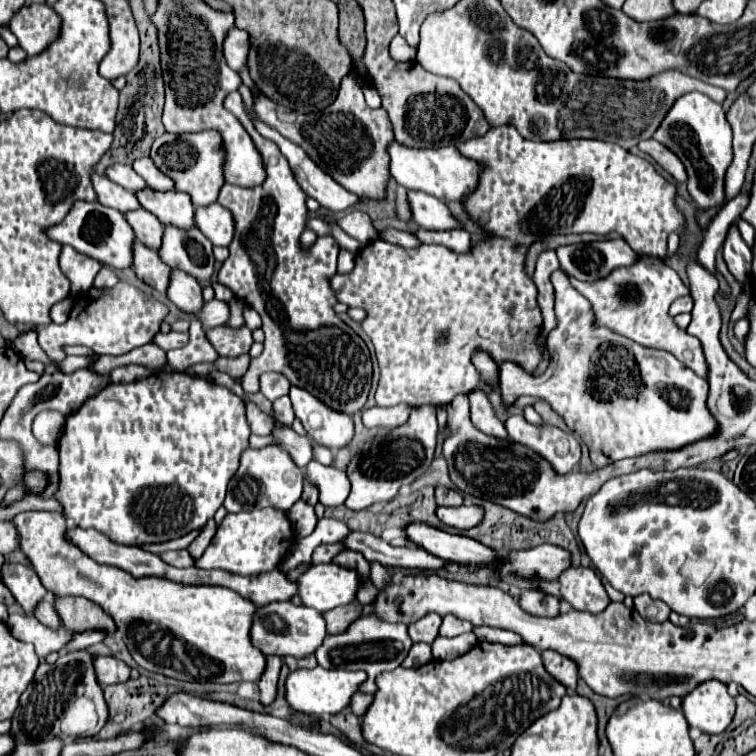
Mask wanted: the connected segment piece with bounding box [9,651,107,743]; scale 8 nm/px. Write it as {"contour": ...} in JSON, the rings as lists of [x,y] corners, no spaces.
{"contour":[[[75,651],[75,653],[61,655],[55,665],[41,663],[39,669],[35,671],[33,681],[29,683],[29,687],[19,699],[19,707],[13,715],[9,735],[13,737],[15,743],[39,743],[39,741],[61,737],[61,715],[69,705],[69,701],[81,695],[89,697],[95,703],[97,715],[99,715],[99,723],[95,731],[99,731],[107,723],[107,703],[103,699],[103,689],[95,677],[93,657],[87,651]]]}

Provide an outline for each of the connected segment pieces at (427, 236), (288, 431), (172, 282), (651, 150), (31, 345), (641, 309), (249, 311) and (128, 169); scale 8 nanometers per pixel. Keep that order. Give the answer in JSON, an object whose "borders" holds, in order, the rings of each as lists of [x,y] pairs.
{"borders":[[[[423,227],[411,231],[421,243],[439,243],[439,245],[445,245],[457,253],[461,251],[467,251],[469,249],[469,233],[463,231],[463,229],[451,229],[451,231],[427,231]]],[[[277,423],[277,429],[275,429],[273,437],[275,437],[275,443],[281,445],[291,455],[291,459],[297,463],[297,467],[305,469],[307,463],[313,459],[313,443],[311,443],[311,439],[297,435],[291,427],[281,427]]],[[[173,269],[171,277],[169,277],[169,287],[167,287],[167,297],[181,309],[187,313],[197,313],[203,305],[203,297],[201,297],[201,287],[197,283],[197,279],[193,279],[191,275],[187,275],[181,269]]],[[[653,139],[643,141],[643,143],[639,143],[637,147],[639,147],[643,153],[651,155],[651,157],[653,157],[677,183],[687,181],[685,167],[683,167],[683,163],[679,161],[679,157],[677,157],[673,151],[669,151],[667,147],[663,147],[661,143],[657,143],[657,141],[653,141]]],[[[29,331],[29,333],[23,333],[23,335],[19,335],[13,343],[13,349],[23,357],[23,359],[33,359],[33,361],[41,361],[43,365],[49,365],[49,363],[53,363],[47,355],[45,355],[45,351],[39,347],[39,343],[37,343],[37,335],[35,335],[35,331]]],[[[639,257],[639,261],[633,267],[619,267],[609,277],[597,283],[581,283],[573,277],[571,277],[571,283],[581,295],[585,295],[591,301],[597,317],[597,325],[609,327],[643,347],[667,351],[675,355],[681,363],[685,363],[689,369],[693,369],[699,377],[707,379],[709,369],[705,365],[701,343],[685,329],[677,327],[673,317],[669,315],[669,305],[677,297],[687,295],[689,289],[679,279],[679,275],[671,267],[667,267],[661,259]]],[[[246,305],[243,316],[245,319],[245,325],[252,331],[261,327],[261,317],[252,307]]],[[[123,163],[109,165],[109,167],[105,169],[105,175],[107,175],[111,181],[115,181],[117,185],[121,185],[121,187],[125,187],[127,191],[133,191],[133,193],[139,191],[141,187],[147,187],[145,181],[133,171],[131,165],[123,165]]]]}

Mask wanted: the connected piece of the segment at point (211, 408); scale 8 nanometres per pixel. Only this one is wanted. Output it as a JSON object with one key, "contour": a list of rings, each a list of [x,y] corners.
{"contour":[[[161,371],[159,375],[149,375],[145,379],[137,379],[133,383],[119,383],[119,385],[107,385],[101,395],[87,399],[83,407],[69,415],[65,421],[65,433],[59,441],[59,475],[61,475],[61,487],[57,491],[57,501],[65,509],[65,517],[71,525],[77,525],[81,529],[97,529],[105,533],[111,541],[123,543],[123,545],[143,545],[143,543],[165,543],[177,537],[183,537],[191,533],[193,529],[205,527],[209,519],[213,519],[215,511],[223,505],[225,491],[229,479],[235,475],[239,467],[239,457],[247,449],[249,439],[249,423],[245,417],[245,403],[241,397],[231,393],[227,387],[217,385],[205,377],[193,377],[189,373],[177,373],[177,371]]]}

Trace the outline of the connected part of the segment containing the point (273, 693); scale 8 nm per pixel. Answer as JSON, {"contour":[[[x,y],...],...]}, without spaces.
{"contour":[[[269,655],[267,657],[267,671],[259,681],[259,691],[261,691],[261,703],[271,705],[277,697],[277,681],[279,681],[279,669],[281,669],[281,659]]]}

